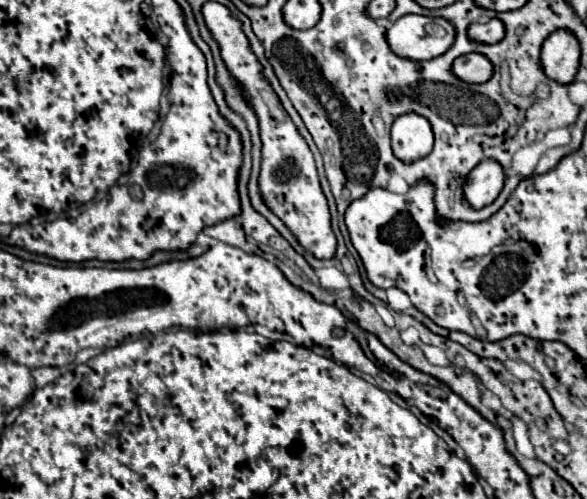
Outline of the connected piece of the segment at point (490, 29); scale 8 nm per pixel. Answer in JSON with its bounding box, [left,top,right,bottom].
[468,17,504,43]

